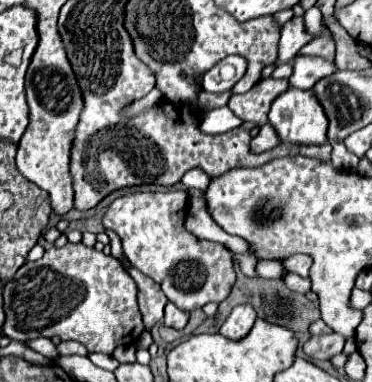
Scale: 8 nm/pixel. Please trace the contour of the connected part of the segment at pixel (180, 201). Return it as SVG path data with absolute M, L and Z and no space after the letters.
M136 191L118 197L104 215L104 227L110 227L122 239L122 249L132 267L152 277L166 297L182 311L194 311L206 303L220 303L234 285L230 251L212 241L194 237L184 229L188 207L186 191Z

